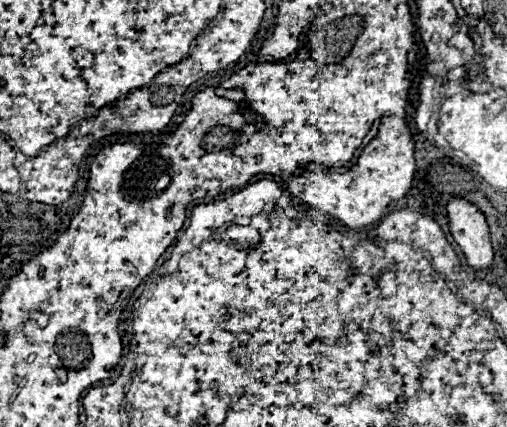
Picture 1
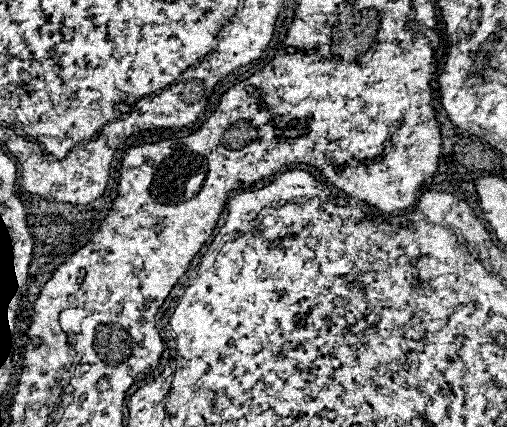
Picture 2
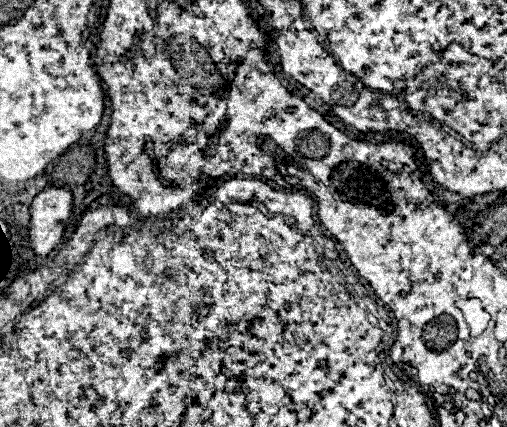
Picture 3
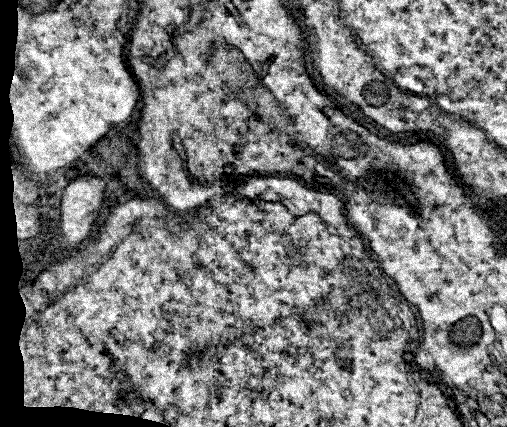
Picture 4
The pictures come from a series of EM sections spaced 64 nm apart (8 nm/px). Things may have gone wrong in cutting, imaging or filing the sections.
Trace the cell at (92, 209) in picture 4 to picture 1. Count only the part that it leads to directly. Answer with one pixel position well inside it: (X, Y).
(469, 229)

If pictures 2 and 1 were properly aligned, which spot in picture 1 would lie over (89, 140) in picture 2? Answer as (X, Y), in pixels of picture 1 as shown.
(58, 138)

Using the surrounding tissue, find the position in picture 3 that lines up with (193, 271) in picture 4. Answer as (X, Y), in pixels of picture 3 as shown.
(167, 275)

